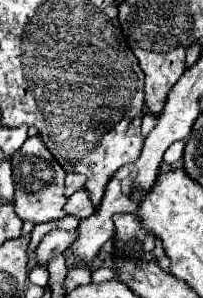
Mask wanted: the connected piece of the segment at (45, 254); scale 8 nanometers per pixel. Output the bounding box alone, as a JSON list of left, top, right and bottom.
[37,229,77,267]

